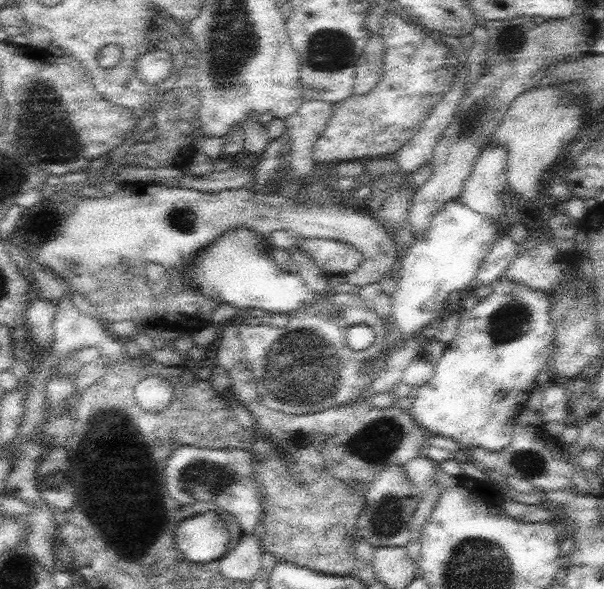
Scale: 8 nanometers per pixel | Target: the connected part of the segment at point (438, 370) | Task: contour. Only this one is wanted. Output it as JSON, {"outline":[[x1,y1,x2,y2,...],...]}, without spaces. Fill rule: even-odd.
{"outline":[[505,278,494,291,471,309,461,307,457,335,446,344,441,359,436,361,434,376,422,387,414,389,410,412,432,436,453,439,469,451,476,447,498,453,514,439,515,420,526,409,530,395,538,386,538,372,550,364,555,350,555,324,551,319,552,293,534,290]]}

